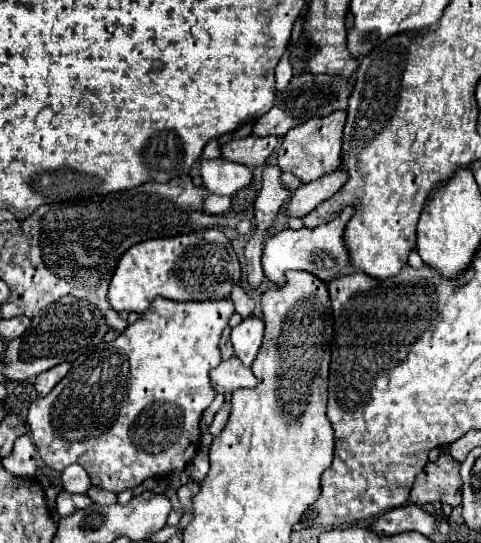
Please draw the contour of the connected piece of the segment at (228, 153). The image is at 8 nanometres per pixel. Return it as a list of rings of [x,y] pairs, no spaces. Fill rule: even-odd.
[[[247,136],[243,140],[231,140],[223,146],[221,154],[223,158],[231,160],[231,162],[239,162],[245,164],[249,168],[257,168],[257,166],[265,166],[269,154],[275,150],[277,146],[277,136],[265,136],[265,138],[257,138],[257,136]]]

